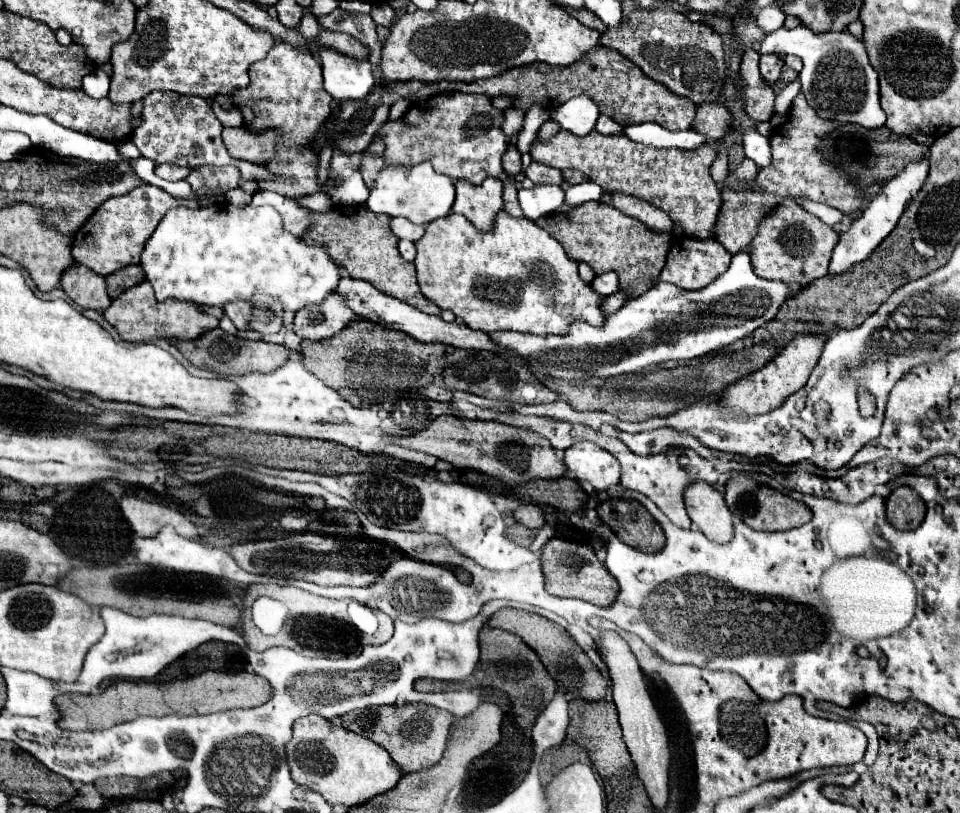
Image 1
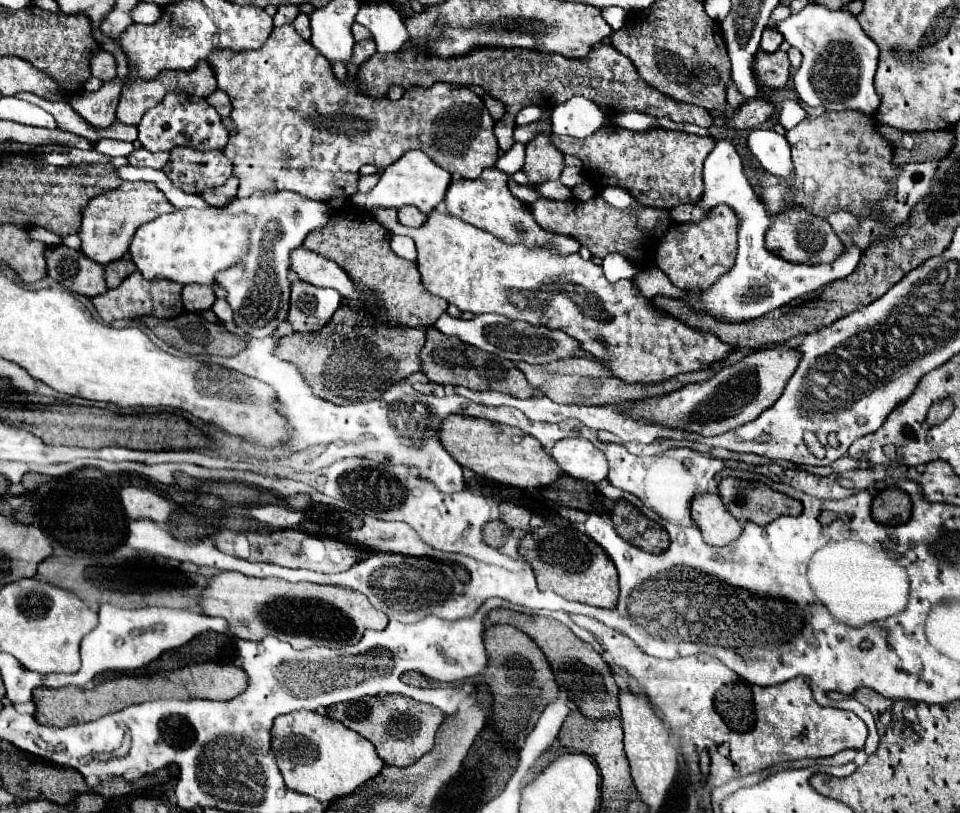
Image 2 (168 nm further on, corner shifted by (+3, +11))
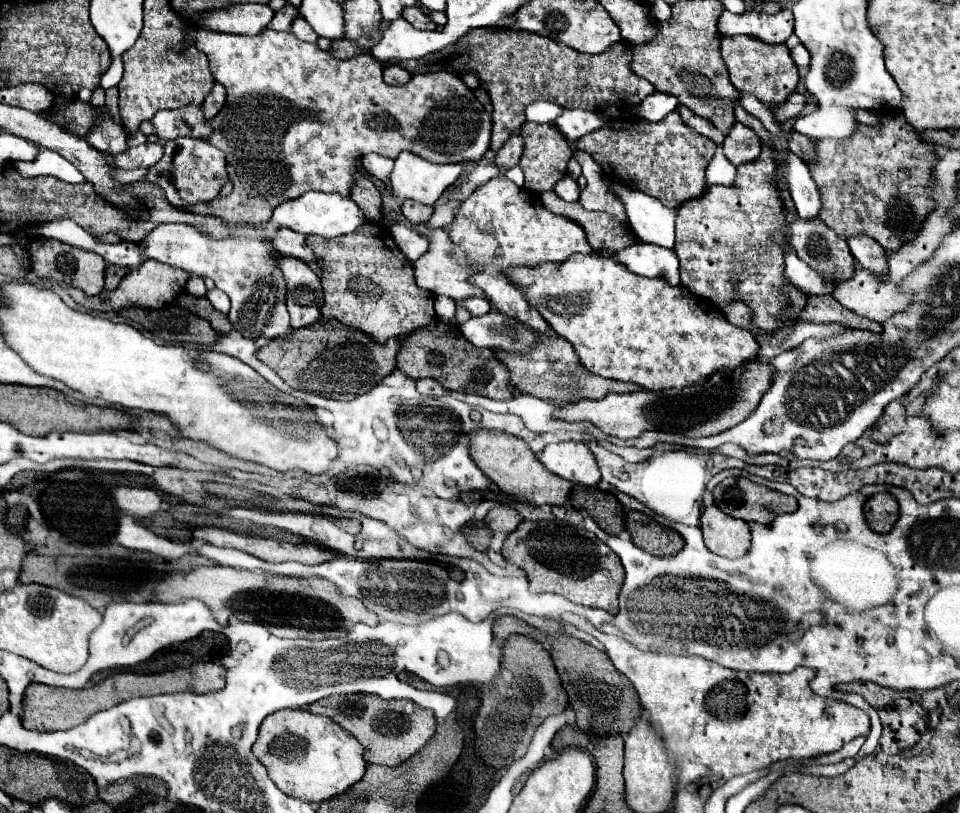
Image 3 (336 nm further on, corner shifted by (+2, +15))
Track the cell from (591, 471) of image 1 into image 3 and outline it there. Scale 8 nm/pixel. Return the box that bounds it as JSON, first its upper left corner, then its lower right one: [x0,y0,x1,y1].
[538,440,600,486]

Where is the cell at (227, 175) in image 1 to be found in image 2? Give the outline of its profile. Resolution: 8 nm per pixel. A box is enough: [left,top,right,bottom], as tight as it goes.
[161,146,233,194]

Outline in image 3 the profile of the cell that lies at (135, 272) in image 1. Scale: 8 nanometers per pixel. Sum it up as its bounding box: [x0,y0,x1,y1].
[106,266,128,290]

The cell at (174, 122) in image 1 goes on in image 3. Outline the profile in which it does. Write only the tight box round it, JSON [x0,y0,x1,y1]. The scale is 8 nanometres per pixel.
[150,104,214,142]

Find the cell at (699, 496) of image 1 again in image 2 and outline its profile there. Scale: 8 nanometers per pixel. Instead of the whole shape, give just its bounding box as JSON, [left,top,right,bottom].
[691,494,743,546]

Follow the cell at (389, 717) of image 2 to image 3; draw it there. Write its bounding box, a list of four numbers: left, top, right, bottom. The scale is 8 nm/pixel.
[310,694,436,766]

